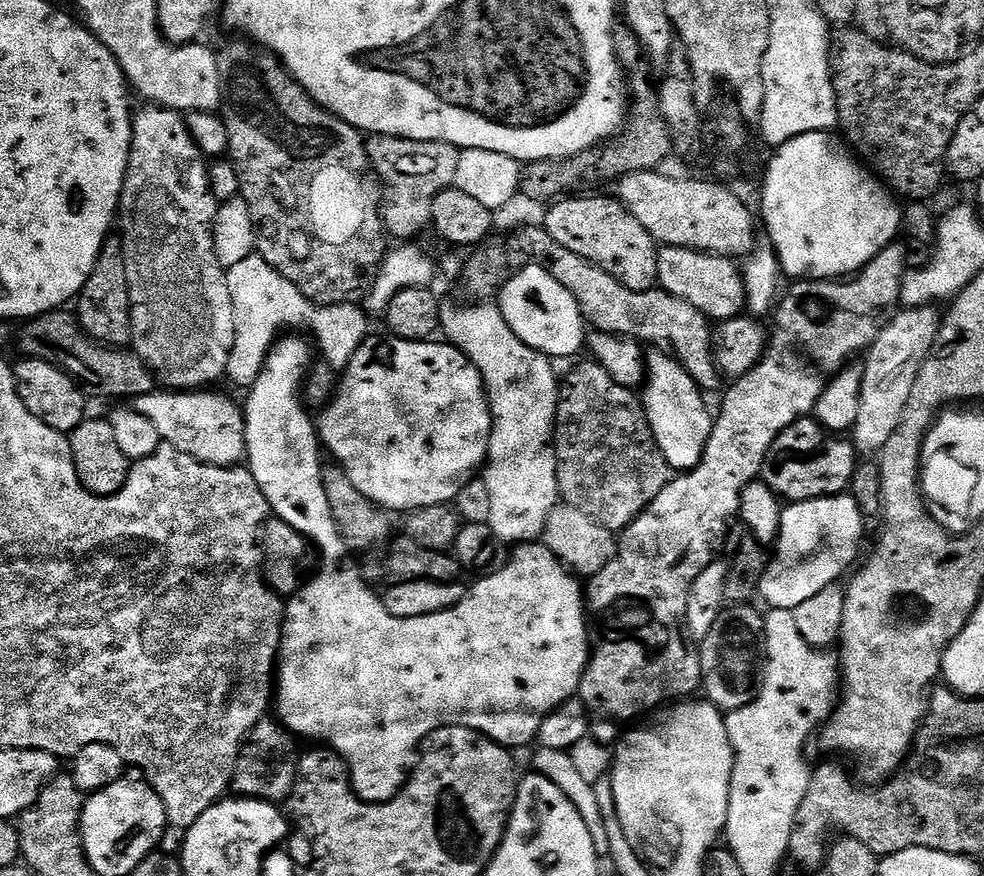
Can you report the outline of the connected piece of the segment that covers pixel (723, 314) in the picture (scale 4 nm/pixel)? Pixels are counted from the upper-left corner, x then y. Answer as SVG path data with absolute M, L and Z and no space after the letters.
M664 246L658 251L658 270L656 279L663 291L690 302L709 321L723 322L733 320L745 311L748 295L744 289L744 273L735 259L716 256L712 252L699 252L693 248Z

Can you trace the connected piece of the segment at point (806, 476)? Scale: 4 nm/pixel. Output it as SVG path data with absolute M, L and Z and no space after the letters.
M815 418L795 420L778 434L764 459L760 478L781 501L797 504L849 491L858 467L858 449L851 439L830 434Z

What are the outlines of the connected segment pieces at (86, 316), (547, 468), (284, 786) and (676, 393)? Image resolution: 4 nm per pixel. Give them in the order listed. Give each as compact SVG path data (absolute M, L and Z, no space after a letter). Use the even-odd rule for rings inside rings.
M109 235L104 241L102 250L98 254L98 262L74 301L74 315L84 328L84 333L91 340L113 346L131 345L132 307L130 306L130 290L126 282L124 241L119 235Z
M463 302L464 304L448 304L441 303L440 306L440 326L442 336L447 343L456 347L456 349L466 356L471 364L480 371L480 377L484 380L484 392L488 396L488 408L492 411L492 433L490 434L490 446L488 447L488 459L482 468L482 478L486 482L486 490L490 490L490 518L488 525L494 530L497 541L501 543L512 544L511 546L519 546L526 543L535 543L539 541L544 534L546 522L550 518L552 511L556 509L558 497L560 495L560 487L558 486L558 470L556 469L556 450L554 447L554 429L556 427L556 407L560 401L560 384L558 376L556 380L556 372L552 369L553 361L547 356L543 356L538 350L534 350L530 346L526 346L526 342L522 342L522 338L518 338L518 334L514 334L514 330L510 330L510 326L506 322L506 318L502 314L502 310L492 302Z
M279 719L259 720L240 750L240 757L232 775L231 791L237 797L246 800L264 800L267 804L279 805L280 800L287 801L291 797L292 787L296 784L300 770L302 752L301 749L296 749L296 744L298 744L297 737L293 736Z
M652 350L646 356L646 383L642 388L644 412L648 415L658 450L666 458L669 469L677 473L688 472L702 458L714 419L704 405L705 393L690 378L675 356L664 350ZM665 352L665 353L664 353Z

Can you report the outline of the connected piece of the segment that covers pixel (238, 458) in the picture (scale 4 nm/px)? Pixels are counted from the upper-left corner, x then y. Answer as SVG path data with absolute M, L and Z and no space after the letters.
M157 390L148 396L135 397L134 407L138 414L154 422L163 443L173 444L204 464L231 468L245 459L246 434L241 405L224 396L215 396L212 390Z

